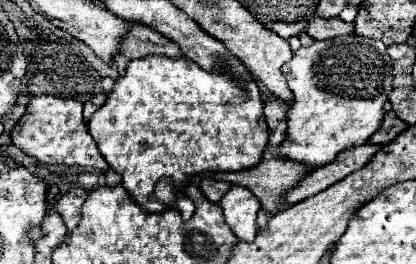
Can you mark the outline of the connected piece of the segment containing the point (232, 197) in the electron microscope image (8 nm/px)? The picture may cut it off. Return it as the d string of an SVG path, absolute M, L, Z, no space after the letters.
M233 185L233 189L227 191L227 195L223 195L219 205L223 207L225 221L237 235L237 239L247 243L255 241L259 231L257 229L257 213L261 209L259 199L255 199L255 195L251 195L251 191L247 191L245 187Z

